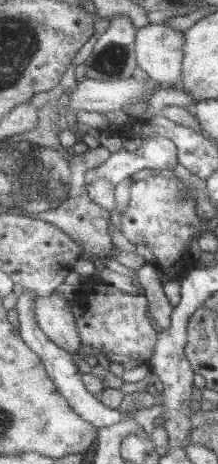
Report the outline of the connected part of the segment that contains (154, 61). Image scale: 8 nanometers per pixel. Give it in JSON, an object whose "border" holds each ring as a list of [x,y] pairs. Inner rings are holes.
{"border":[[[149,24],[136,32],[136,62],[152,82],[181,87],[183,81],[183,32],[167,24]]]}

